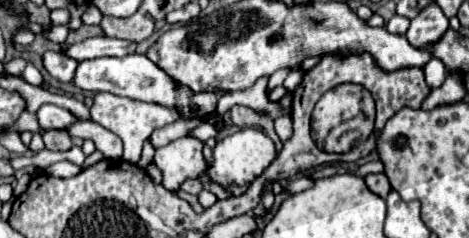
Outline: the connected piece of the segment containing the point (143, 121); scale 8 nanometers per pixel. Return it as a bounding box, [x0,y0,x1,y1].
[90,94,180,164]

